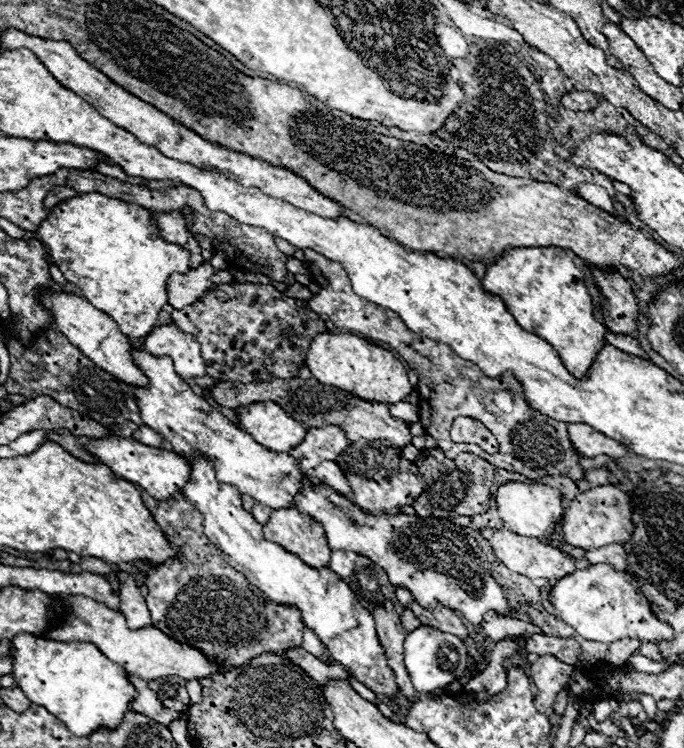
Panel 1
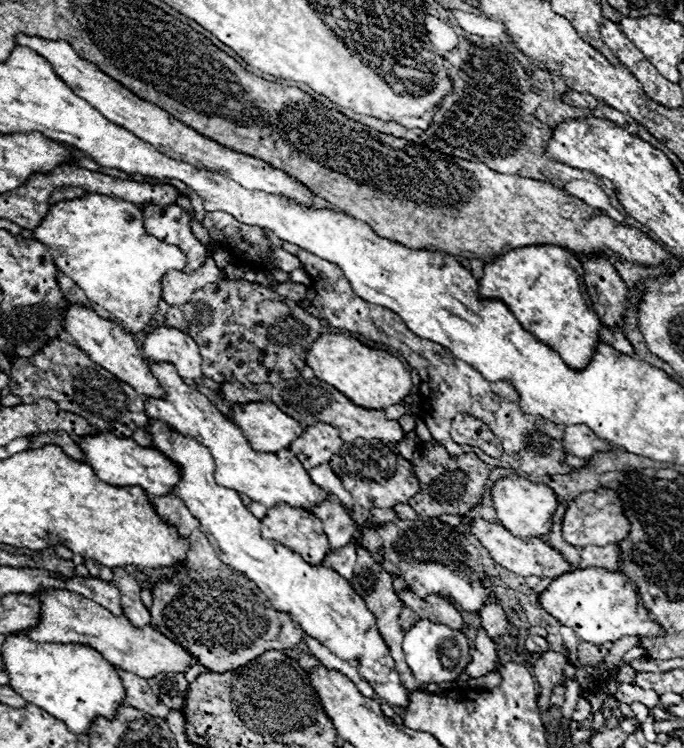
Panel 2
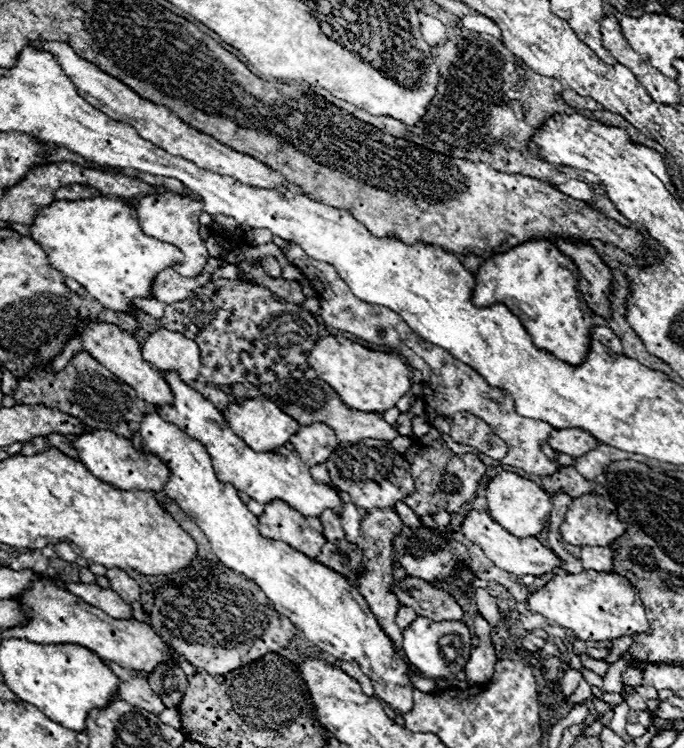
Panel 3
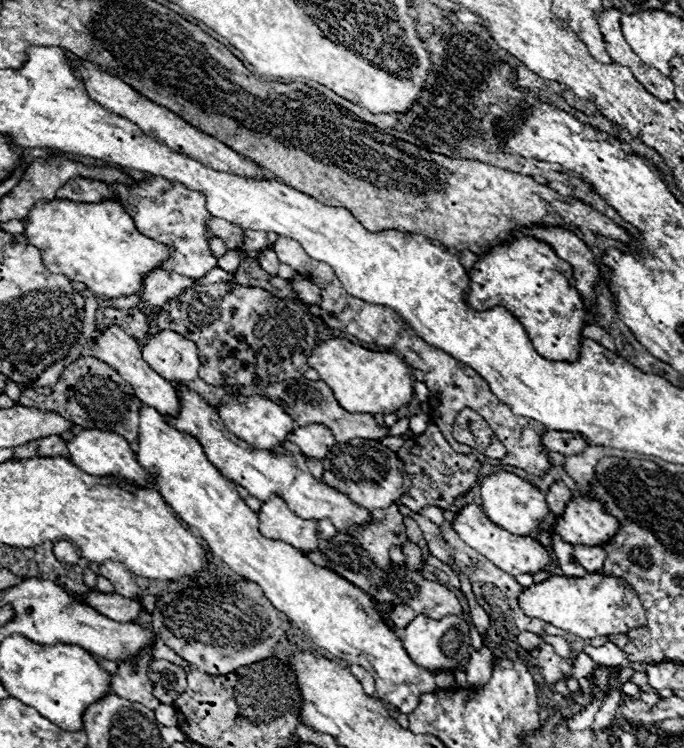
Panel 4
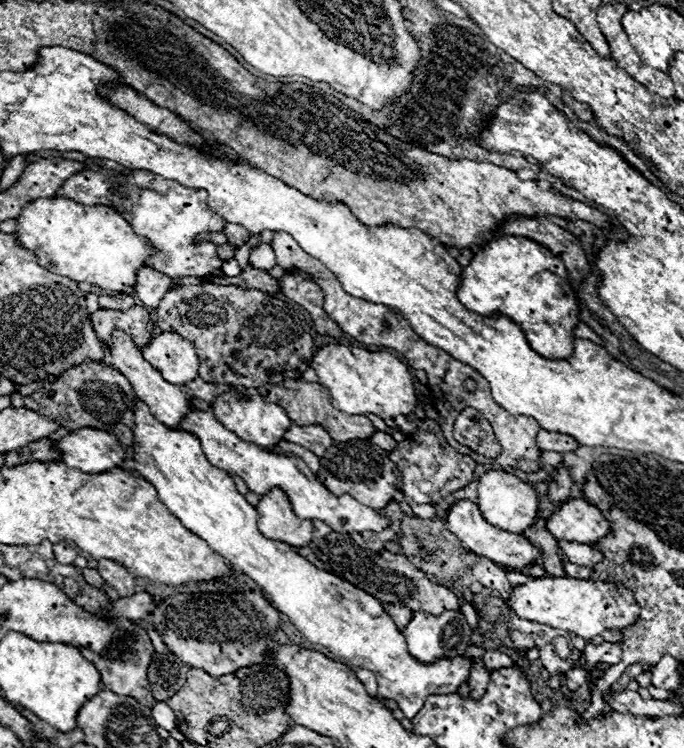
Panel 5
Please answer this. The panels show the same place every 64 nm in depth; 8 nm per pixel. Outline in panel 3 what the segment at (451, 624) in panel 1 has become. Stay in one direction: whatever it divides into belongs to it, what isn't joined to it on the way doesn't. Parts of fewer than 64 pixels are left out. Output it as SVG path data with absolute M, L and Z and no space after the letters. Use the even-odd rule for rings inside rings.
M406 576L404 582L392 586L392 592L396 594L402 606L412 606L418 616L430 618L434 622L462 620L464 612L448 592L436 586L424 584L418 578Z

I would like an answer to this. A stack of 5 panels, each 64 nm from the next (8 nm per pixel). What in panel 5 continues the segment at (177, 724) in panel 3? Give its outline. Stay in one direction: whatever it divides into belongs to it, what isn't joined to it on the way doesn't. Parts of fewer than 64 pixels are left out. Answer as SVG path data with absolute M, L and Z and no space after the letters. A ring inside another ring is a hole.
M158 702L154 708L152 708L152 716L156 720L158 726L170 730L176 726L176 716L174 716L174 710L166 704L166 702Z

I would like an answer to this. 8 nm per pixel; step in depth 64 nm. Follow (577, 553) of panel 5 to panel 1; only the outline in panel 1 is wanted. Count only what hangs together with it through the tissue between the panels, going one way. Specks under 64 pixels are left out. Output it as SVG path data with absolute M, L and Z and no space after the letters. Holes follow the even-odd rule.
M608 544L602 548L592 548L586 550L586 560L590 564L612 564L616 570L626 570L628 568L628 560L626 560L626 550L622 544Z

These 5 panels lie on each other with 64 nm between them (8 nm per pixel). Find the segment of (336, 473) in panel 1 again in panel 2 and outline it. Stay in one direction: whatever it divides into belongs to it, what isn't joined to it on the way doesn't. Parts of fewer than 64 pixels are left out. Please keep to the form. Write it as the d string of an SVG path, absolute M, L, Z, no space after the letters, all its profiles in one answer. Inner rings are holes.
M320 464L320 466L312 468L312 470L308 470L308 476L310 476L310 480L312 480L314 484L318 484L322 490L332 492L334 496L338 496L340 502L344 502L344 507L348 512L350 512L352 516L355 515L354 498L352 498L352 494L350 494L348 490L344 490L340 478L336 478L336 474L334 474L334 470L332 470L330 464Z

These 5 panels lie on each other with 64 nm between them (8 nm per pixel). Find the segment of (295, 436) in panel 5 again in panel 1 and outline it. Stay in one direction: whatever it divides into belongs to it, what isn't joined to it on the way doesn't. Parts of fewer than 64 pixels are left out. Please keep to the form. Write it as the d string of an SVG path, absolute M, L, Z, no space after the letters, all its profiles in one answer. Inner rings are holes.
M328 425L324 428L310 428L304 442L290 450L290 456L296 460L300 470L316 468L324 460L336 460L348 446L348 438L344 430L338 426Z

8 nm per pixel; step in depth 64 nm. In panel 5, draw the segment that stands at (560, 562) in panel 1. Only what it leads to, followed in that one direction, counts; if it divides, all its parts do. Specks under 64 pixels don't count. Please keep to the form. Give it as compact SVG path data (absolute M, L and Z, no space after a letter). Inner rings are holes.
M460 500L458 504L452 506L452 510L448 512L448 518L446 518L446 530L454 532L466 548L470 548L472 552L476 552L480 556L486 556L496 566L504 568L506 572L528 572L528 568L532 564L536 564L538 558L542 558L542 552L524 536L512 534L512 532L500 530L500 528L488 524L484 520L478 504L470 502L470 500Z

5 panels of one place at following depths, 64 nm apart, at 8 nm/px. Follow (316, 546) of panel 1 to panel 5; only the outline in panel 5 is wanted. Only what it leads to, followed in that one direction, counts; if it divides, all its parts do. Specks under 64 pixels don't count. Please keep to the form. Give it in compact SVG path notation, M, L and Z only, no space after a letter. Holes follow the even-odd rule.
M280 488L262 496L258 506L258 530L272 540L286 542L290 546L308 546L312 542L312 520L300 520Z

